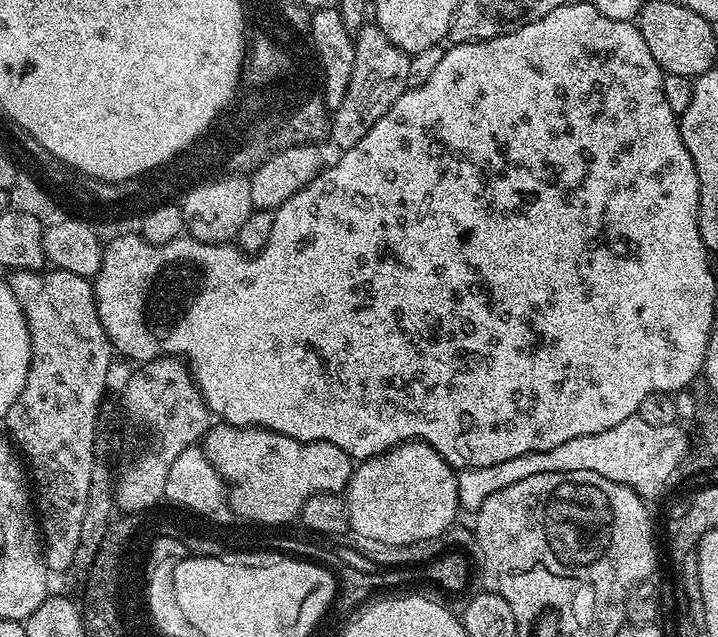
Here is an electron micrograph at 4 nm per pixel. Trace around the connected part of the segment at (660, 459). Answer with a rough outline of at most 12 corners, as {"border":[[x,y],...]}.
{"border":[[634,415],[602,434],[456,472],[458,502],[530,474],[590,470],[645,501],[688,456],[679,423]]}

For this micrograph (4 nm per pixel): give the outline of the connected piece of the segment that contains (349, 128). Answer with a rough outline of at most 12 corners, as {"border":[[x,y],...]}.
{"border":[[375,22],[355,37],[354,74],[330,116],[353,148],[410,87],[409,53]]}

